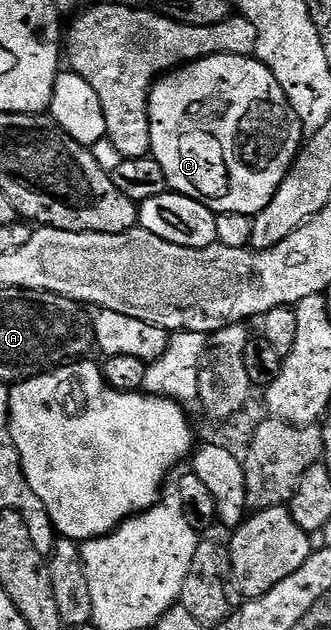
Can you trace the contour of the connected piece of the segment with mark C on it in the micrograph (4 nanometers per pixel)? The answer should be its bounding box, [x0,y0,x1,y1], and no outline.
[147,55,305,216]

